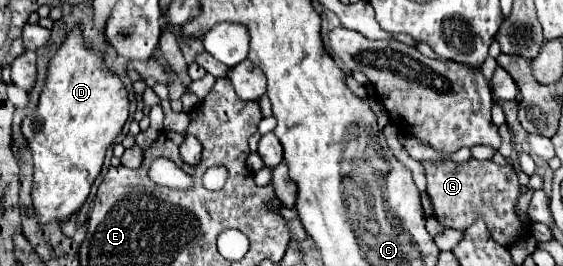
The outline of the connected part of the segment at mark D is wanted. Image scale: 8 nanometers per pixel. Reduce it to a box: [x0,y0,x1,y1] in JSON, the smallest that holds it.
[22,27,130,223]

